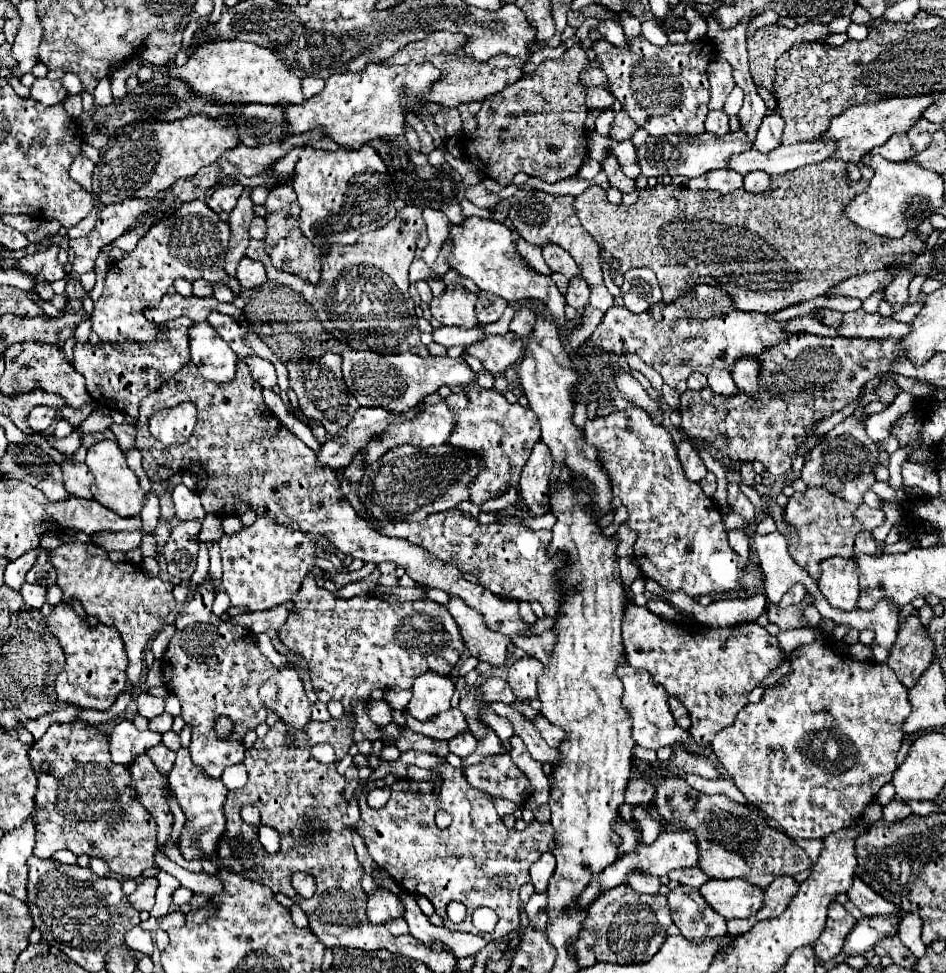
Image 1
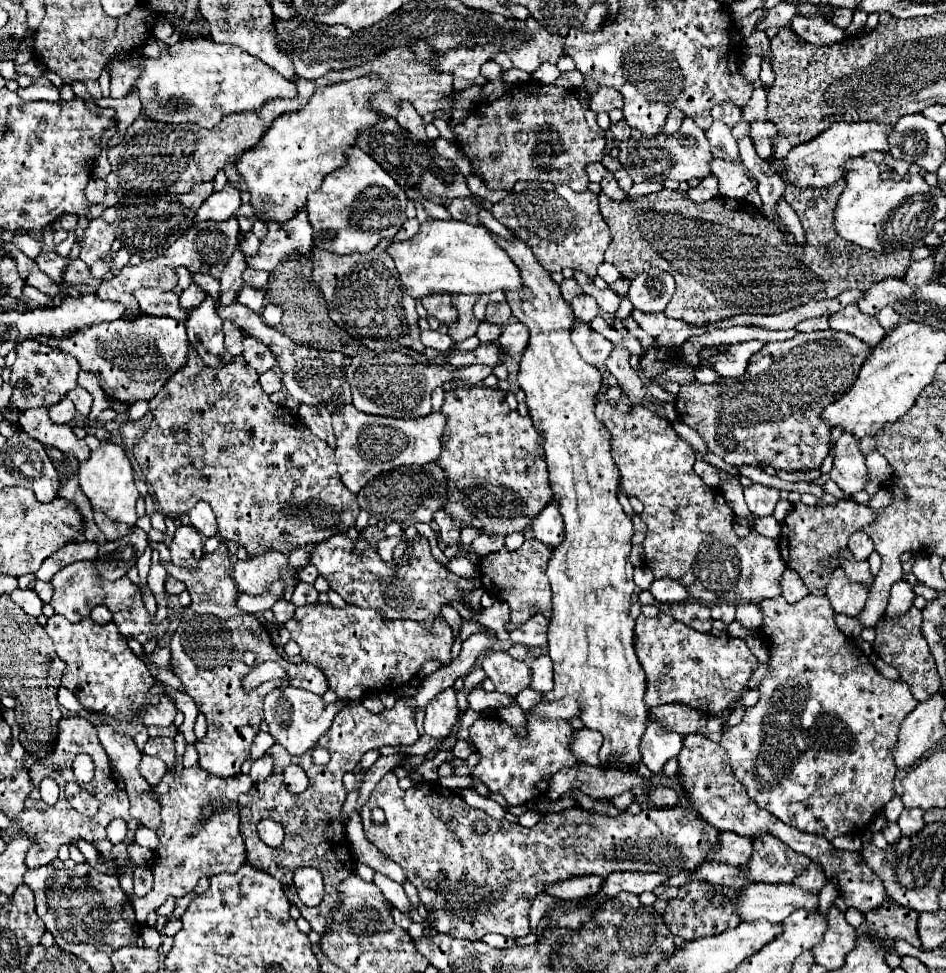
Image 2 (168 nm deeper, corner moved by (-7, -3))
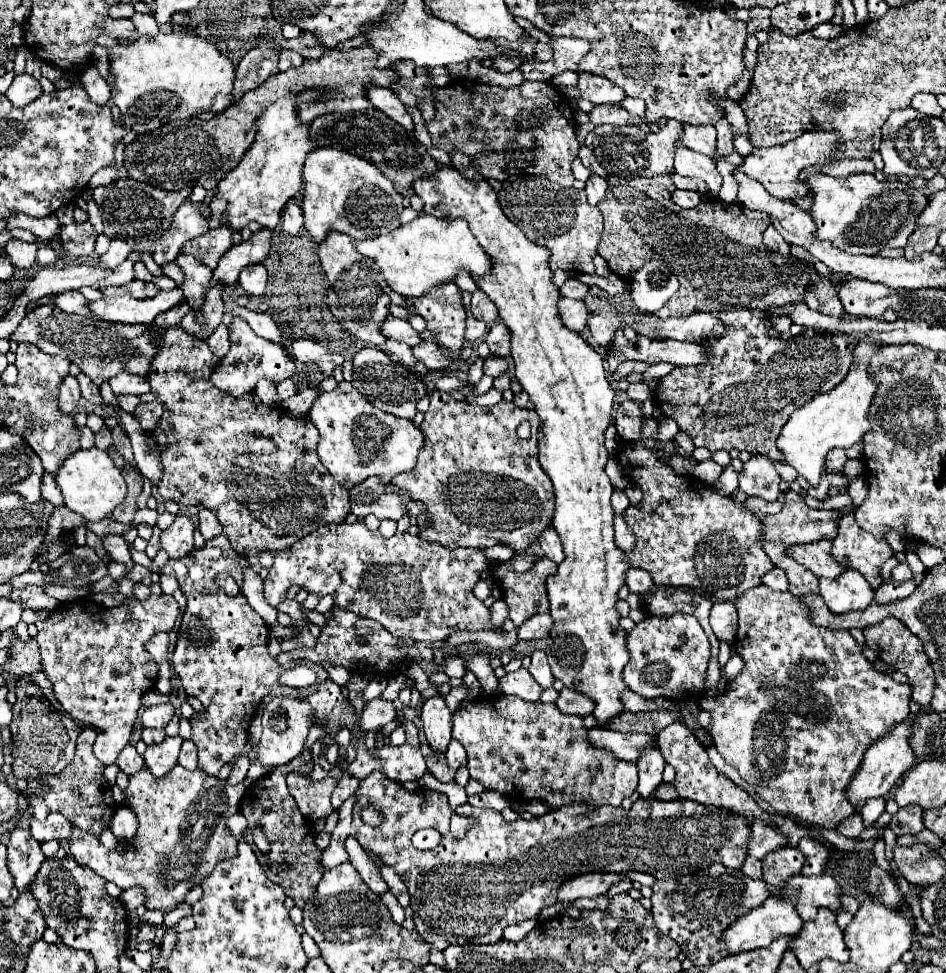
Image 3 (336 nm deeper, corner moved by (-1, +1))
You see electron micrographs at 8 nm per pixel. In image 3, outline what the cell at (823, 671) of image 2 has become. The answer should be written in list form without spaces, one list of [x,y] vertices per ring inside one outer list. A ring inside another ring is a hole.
[[[758,585],[758,587],[752,587],[750,591],[746,591],[744,595],[740,595],[736,599],[736,609],[738,609],[738,617],[740,617],[740,627],[738,627],[738,635],[736,635],[736,651],[746,661],[746,667],[732,681],[732,689],[730,691],[726,691],[724,695],[720,695],[716,699],[702,699],[700,701],[700,705],[712,715],[712,725],[708,727],[708,731],[714,737],[714,747],[724,757],[724,761],[728,765],[732,765],[740,773],[740,777],[748,785],[754,787],[754,791],[758,793],[758,797],[762,801],[766,801],[776,813],[788,815],[788,817],[794,817],[794,819],[800,819],[800,821],[808,821],[808,823],[818,825],[822,829],[836,829],[844,819],[848,819],[854,813],[854,807],[852,807],[852,803],[846,797],[846,789],[848,789],[850,781],[854,779],[854,775],[858,773],[866,749],[878,737],[882,737],[888,729],[892,729],[892,725],[896,721],[902,721],[902,719],[908,717],[908,713],[910,713],[910,701],[912,701],[912,687],[896,683],[888,673],[878,671],[862,655],[862,649],[852,639],[850,631],[814,625],[810,621],[810,617],[808,617],[808,607],[804,607],[804,603],[798,597],[794,597],[790,591],[780,593],[780,591],[772,591],[766,585]]]

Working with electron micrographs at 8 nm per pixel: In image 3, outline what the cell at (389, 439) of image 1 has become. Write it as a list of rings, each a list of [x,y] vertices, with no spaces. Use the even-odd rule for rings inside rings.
[[[348,381],[338,383],[330,393],[318,395],[308,417],[320,431],[320,461],[346,489],[352,489],[372,475],[380,475],[384,483],[390,483],[394,475],[410,471],[416,465],[418,453],[426,441],[420,427],[410,419],[400,419],[372,407],[372,403],[368,403]]]

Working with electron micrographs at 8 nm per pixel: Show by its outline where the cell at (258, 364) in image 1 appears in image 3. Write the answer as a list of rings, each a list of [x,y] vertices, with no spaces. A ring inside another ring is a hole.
[[[260,379],[260,381],[258,381],[258,385],[256,385],[256,395],[262,399],[264,405],[278,407],[278,401],[276,401],[276,385],[270,383],[268,379]]]

